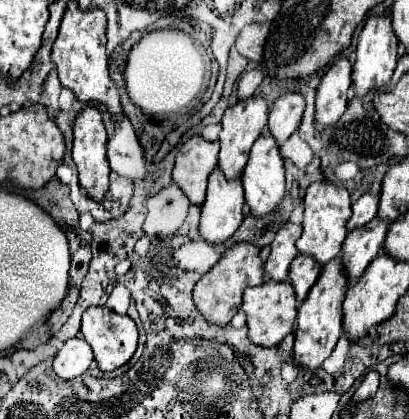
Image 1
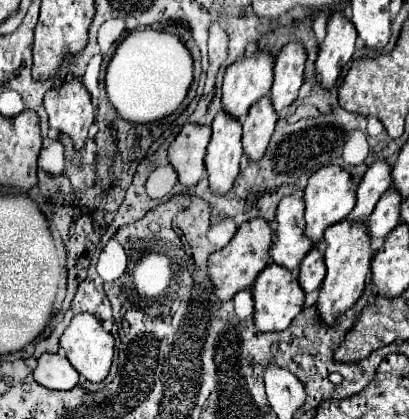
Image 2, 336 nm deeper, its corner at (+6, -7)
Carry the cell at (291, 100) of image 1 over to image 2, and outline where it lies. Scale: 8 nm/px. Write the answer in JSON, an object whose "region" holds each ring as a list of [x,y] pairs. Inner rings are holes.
{"region":[[[288,42],[276,56],[270,98],[278,114],[282,114],[298,98],[298,90],[304,82],[304,62],[306,50],[300,42]]]}

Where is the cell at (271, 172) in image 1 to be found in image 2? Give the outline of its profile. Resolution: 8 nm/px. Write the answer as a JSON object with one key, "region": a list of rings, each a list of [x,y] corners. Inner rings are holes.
{"region":[[[262,96],[258,102],[254,102],[248,110],[248,116],[244,118],[244,154],[250,160],[260,160],[264,156],[264,148],[268,146],[268,140],[274,132],[278,114],[272,106],[270,96]]]}

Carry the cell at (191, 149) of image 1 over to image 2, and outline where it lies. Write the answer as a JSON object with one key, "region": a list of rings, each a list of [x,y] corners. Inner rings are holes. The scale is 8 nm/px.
{"region":[[[186,124],[168,148],[168,162],[178,172],[178,182],[186,188],[204,176],[204,154],[210,142],[210,126]]]}

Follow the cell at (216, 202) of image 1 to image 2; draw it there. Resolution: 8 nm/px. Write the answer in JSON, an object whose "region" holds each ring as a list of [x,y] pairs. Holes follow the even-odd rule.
{"region":[[[220,110],[212,120],[212,140],[206,152],[206,168],[210,188],[220,196],[230,192],[238,176],[238,164],[242,158],[242,124]]]}

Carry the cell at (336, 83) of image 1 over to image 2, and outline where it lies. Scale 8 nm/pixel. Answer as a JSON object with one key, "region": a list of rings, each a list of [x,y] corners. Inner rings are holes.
{"region":[[[344,10],[332,12],[332,16],[328,18],[326,38],[316,60],[316,72],[322,78],[320,86],[336,86],[340,70],[348,64],[356,50],[356,38],[356,28],[352,20],[344,14]]]}

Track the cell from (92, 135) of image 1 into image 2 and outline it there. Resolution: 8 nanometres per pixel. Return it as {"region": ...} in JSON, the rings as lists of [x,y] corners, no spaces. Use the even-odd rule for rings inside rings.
{"region":[[[72,78],[60,88],[48,90],[44,108],[50,116],[50,128],[68,134],[74,140],[76,150],[80,150],[86,142],[88,128],[94,122],[94,106],[82,80]]]}

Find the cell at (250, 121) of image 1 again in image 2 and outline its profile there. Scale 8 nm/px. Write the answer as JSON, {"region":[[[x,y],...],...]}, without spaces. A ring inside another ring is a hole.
{"region":[[[256,50],[252,56],[230,64],[224,74],[222,106],[234,118],[244,118],[248,108],[272,88],[274,56],[268,50]]]}

